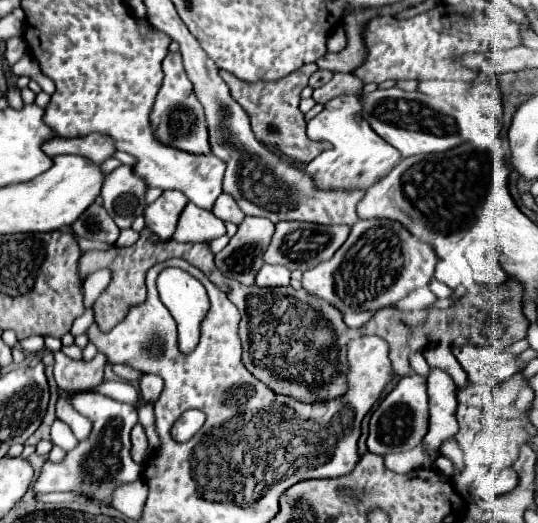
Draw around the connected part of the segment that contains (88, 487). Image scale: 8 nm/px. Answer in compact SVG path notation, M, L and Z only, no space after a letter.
M59 388L57 396L69 398L71 406L93 422L91 436L85 442L79 442L75 450L67 452L63 462L59 464L45 462L43 470L57 470L57 492L75 490L93 500L109 500L115 486L139 480L141 466L135 464L129 454L129 448L131 448L129 432L137 424L137 410L131 404L117 402L113 398L95 394L95 392L67 392Z

